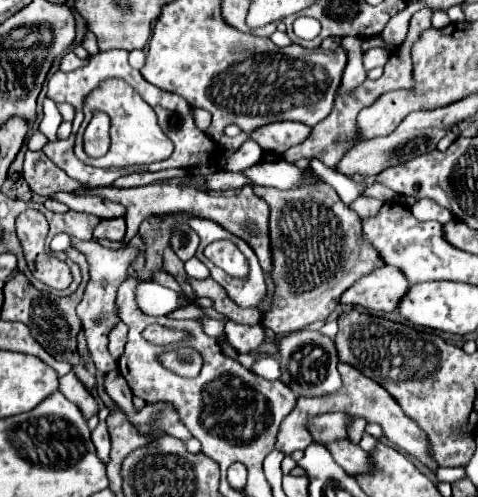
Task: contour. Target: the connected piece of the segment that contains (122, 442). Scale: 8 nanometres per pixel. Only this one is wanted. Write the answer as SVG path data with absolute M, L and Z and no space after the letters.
M119 408L109 414L107 422L109 422L109 434L111 434L111 454L109 454L111 460L107 464L107 476L119 476L121 460L131 450L145 446L151 440L141 438L141 434L137 434L137 430L133 430L133 424L125 418L125 414L121 414Z

